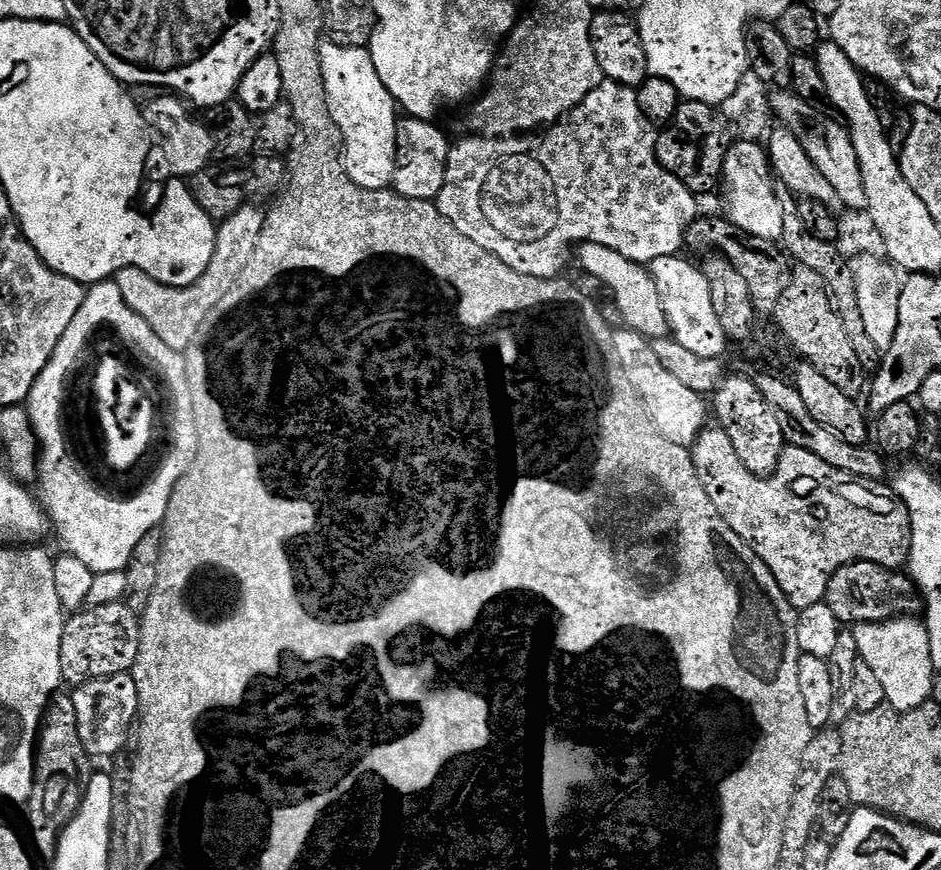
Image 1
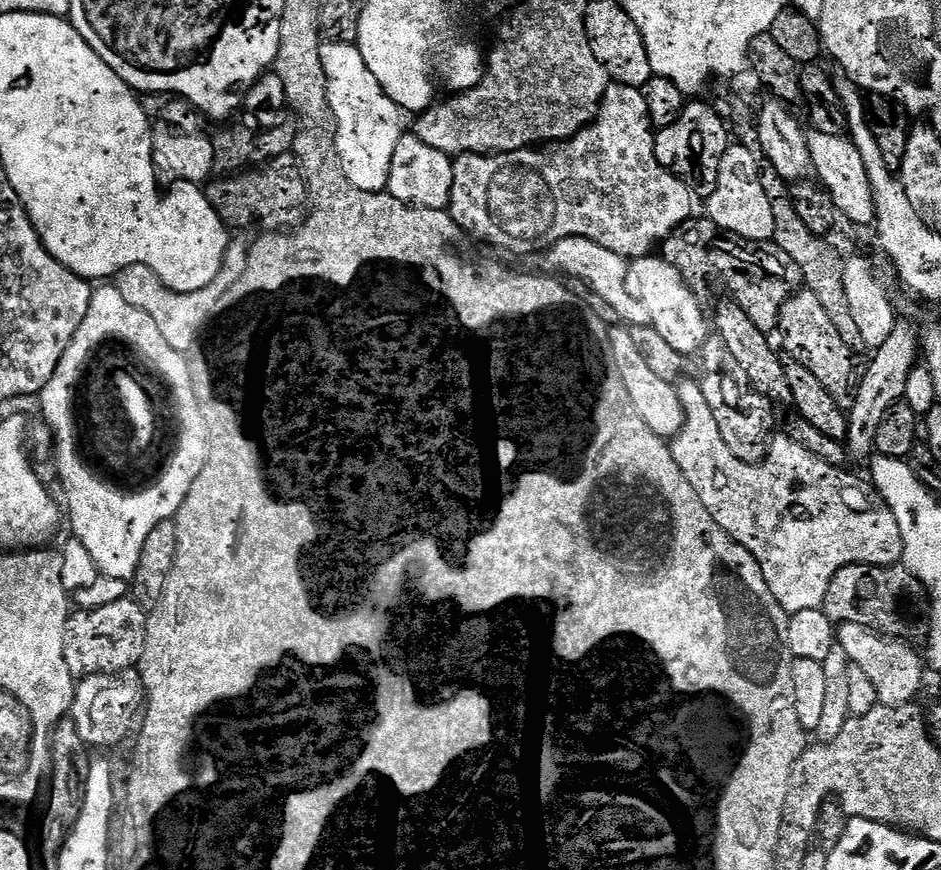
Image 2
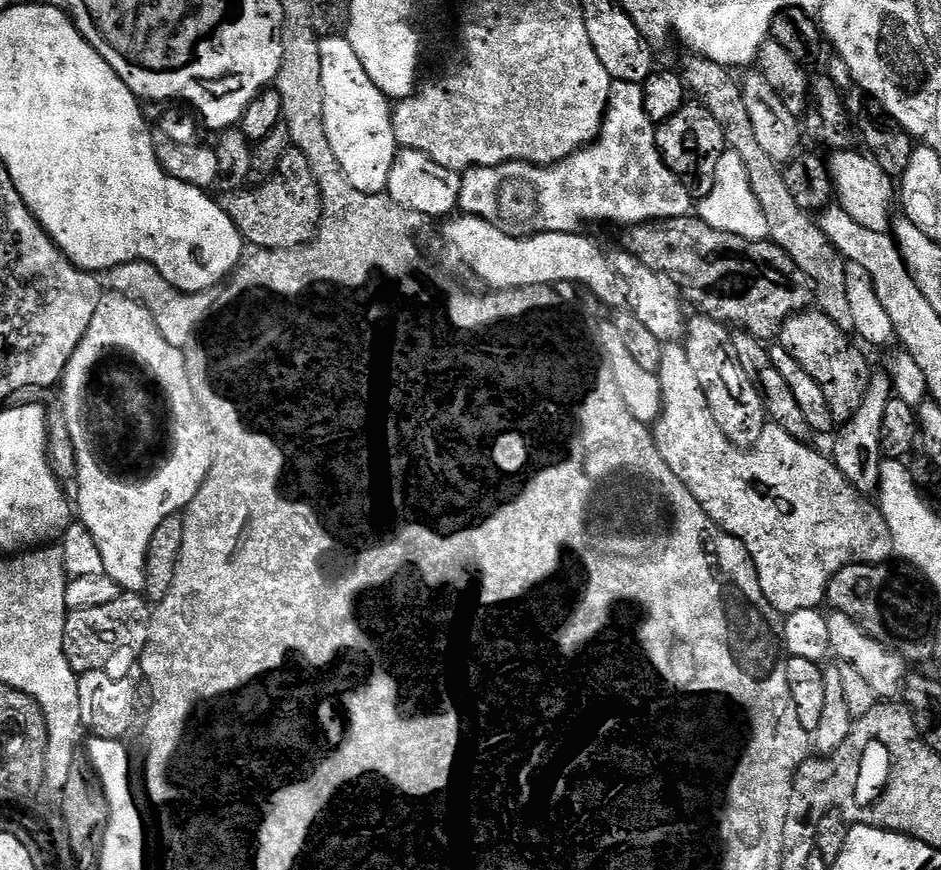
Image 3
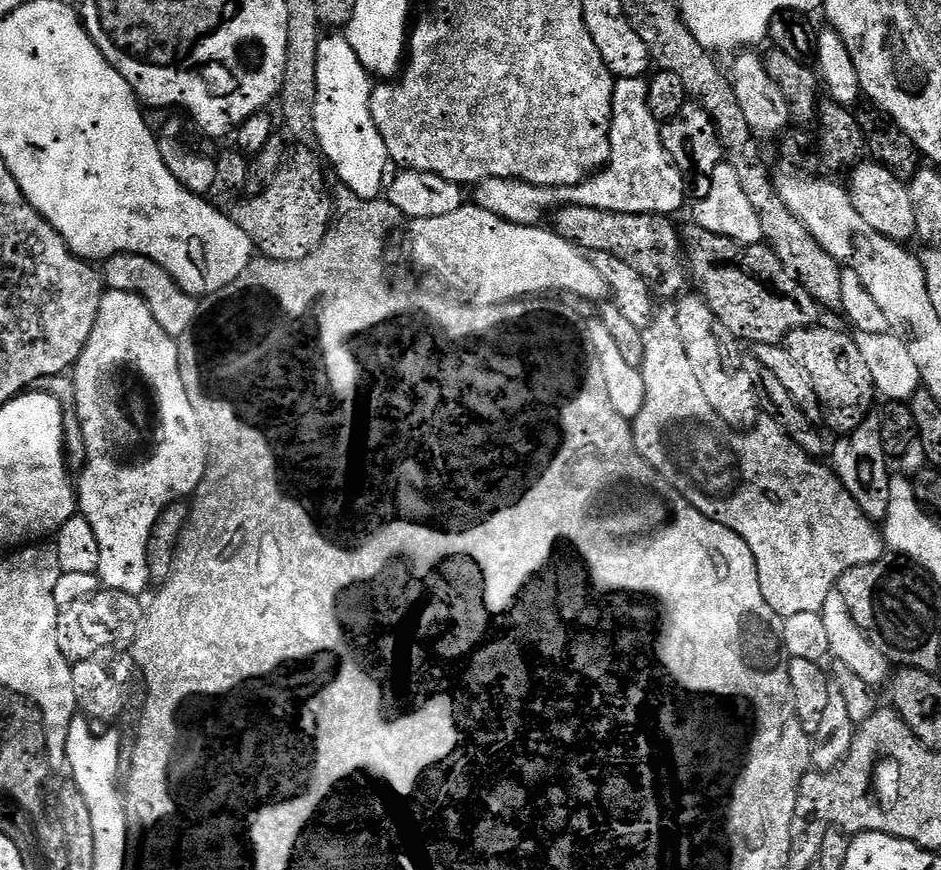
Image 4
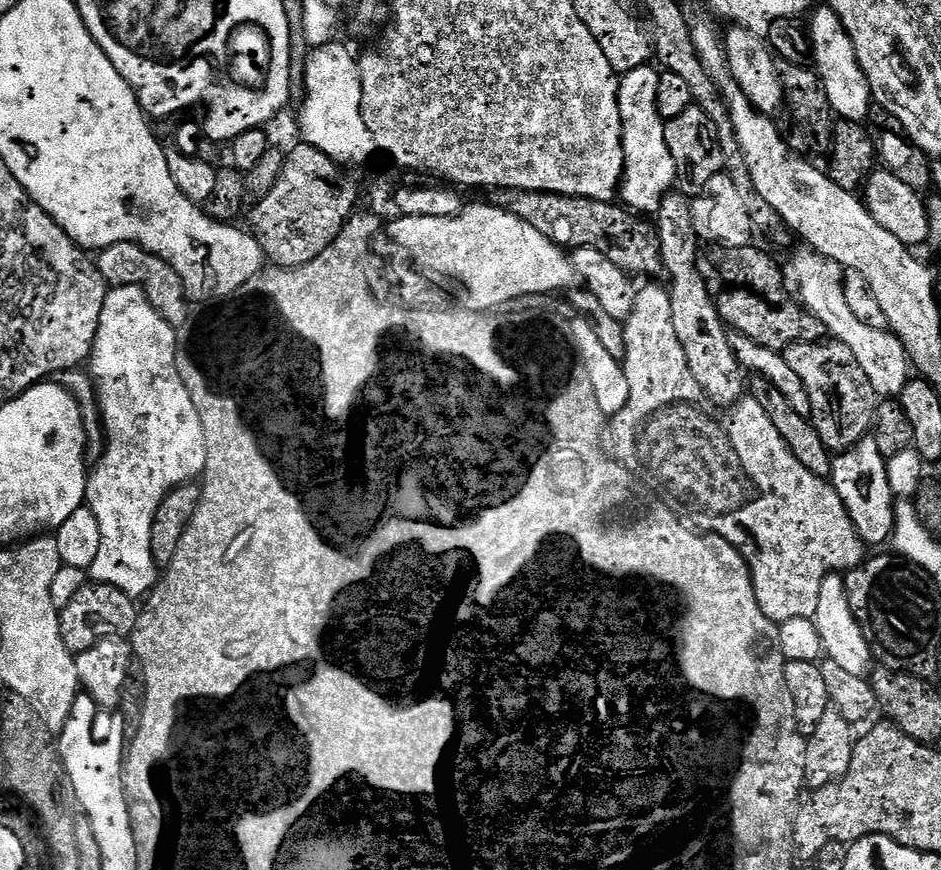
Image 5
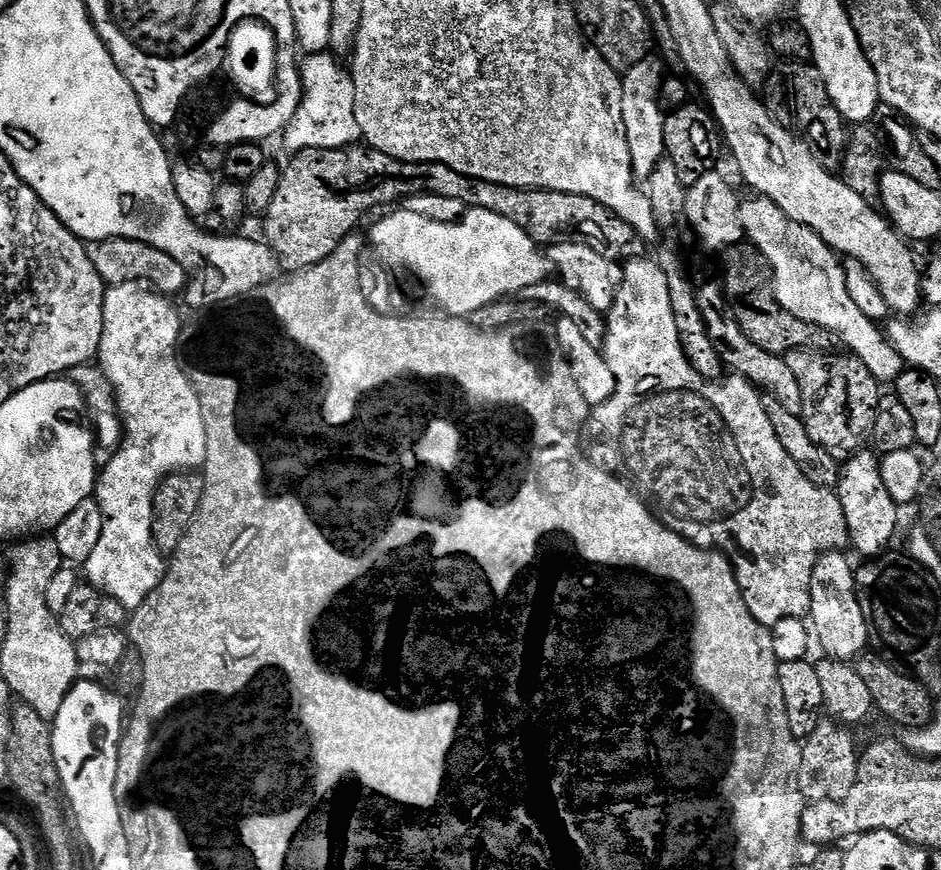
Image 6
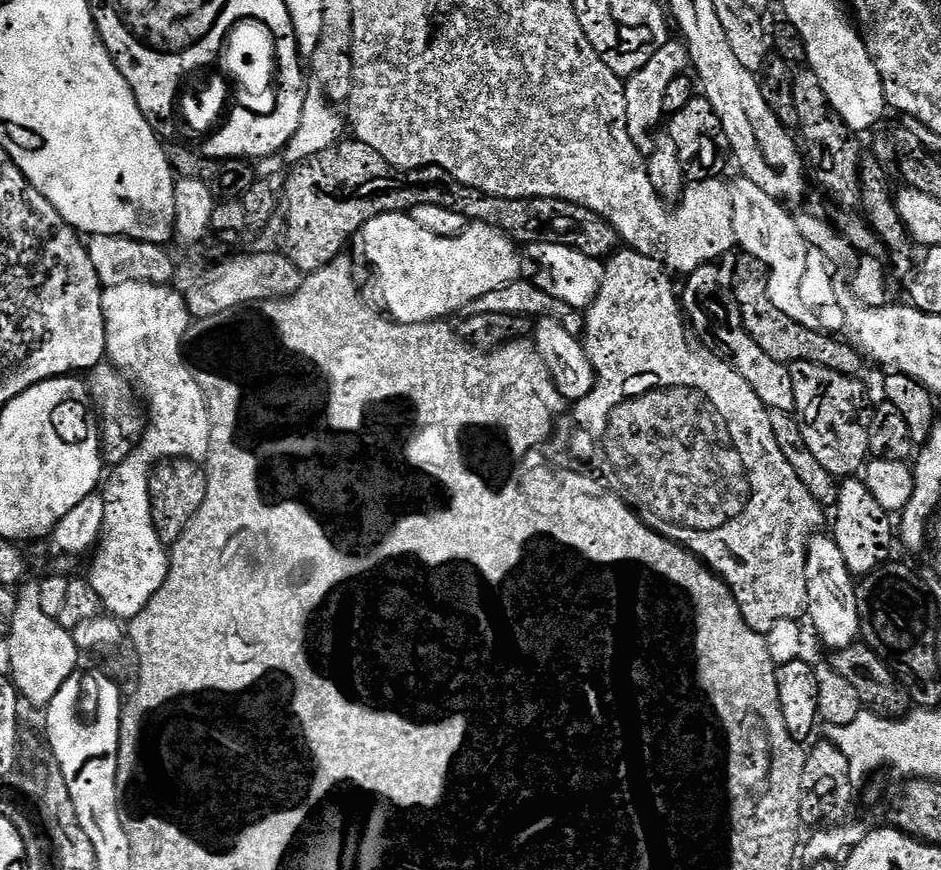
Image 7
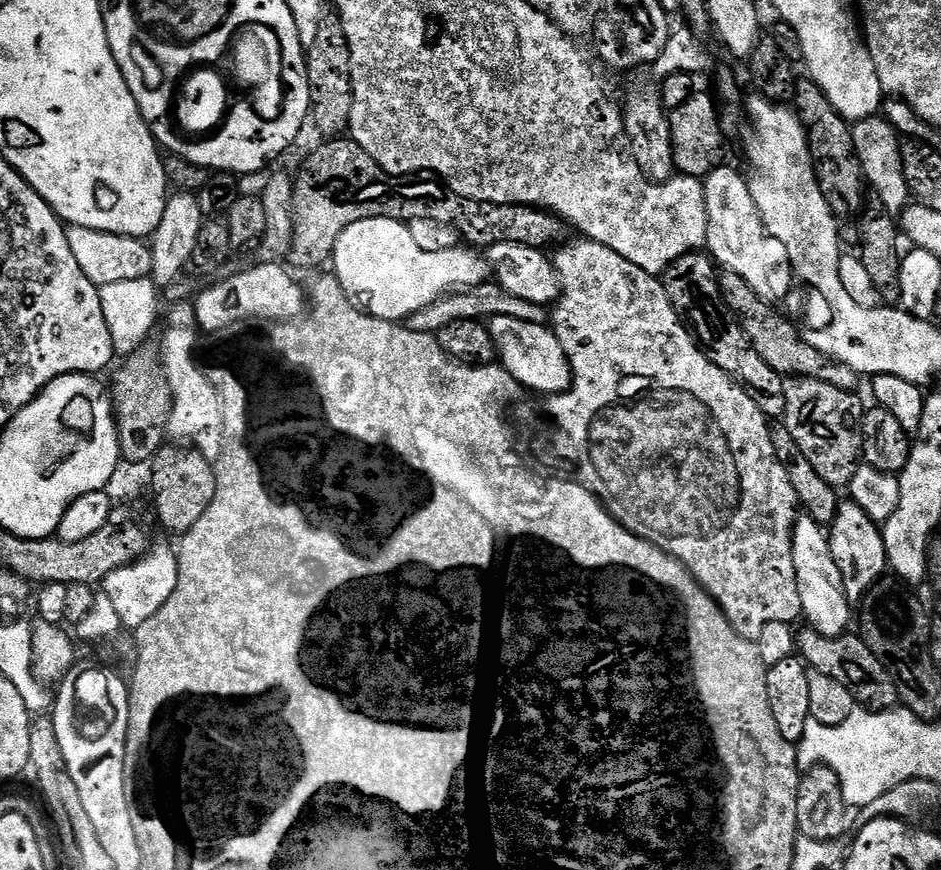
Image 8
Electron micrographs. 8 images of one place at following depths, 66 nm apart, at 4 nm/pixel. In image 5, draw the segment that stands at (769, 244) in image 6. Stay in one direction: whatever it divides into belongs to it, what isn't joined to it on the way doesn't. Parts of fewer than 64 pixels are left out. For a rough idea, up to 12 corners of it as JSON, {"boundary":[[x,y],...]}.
{"boundary":[[802,246],[784,264],[799,299],[849,346],[877,397],[912,372],[890,330],[859,321],[840,264]]}

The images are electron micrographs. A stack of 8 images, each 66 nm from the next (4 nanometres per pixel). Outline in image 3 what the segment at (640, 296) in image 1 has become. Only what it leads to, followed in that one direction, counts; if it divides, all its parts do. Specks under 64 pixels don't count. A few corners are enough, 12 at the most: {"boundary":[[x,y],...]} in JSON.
{"boundary":[[482,218],[445,224],[489,289],[581,284],[604,304],[621,281],[584,234],[512,236]]}

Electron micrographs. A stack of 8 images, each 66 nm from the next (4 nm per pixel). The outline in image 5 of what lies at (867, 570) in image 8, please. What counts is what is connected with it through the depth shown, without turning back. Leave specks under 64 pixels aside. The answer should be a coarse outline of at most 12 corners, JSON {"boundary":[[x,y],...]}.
{"boundary":[[872,434],[832,461],[830,483],[868,546],[896,525],[888,461]]}

